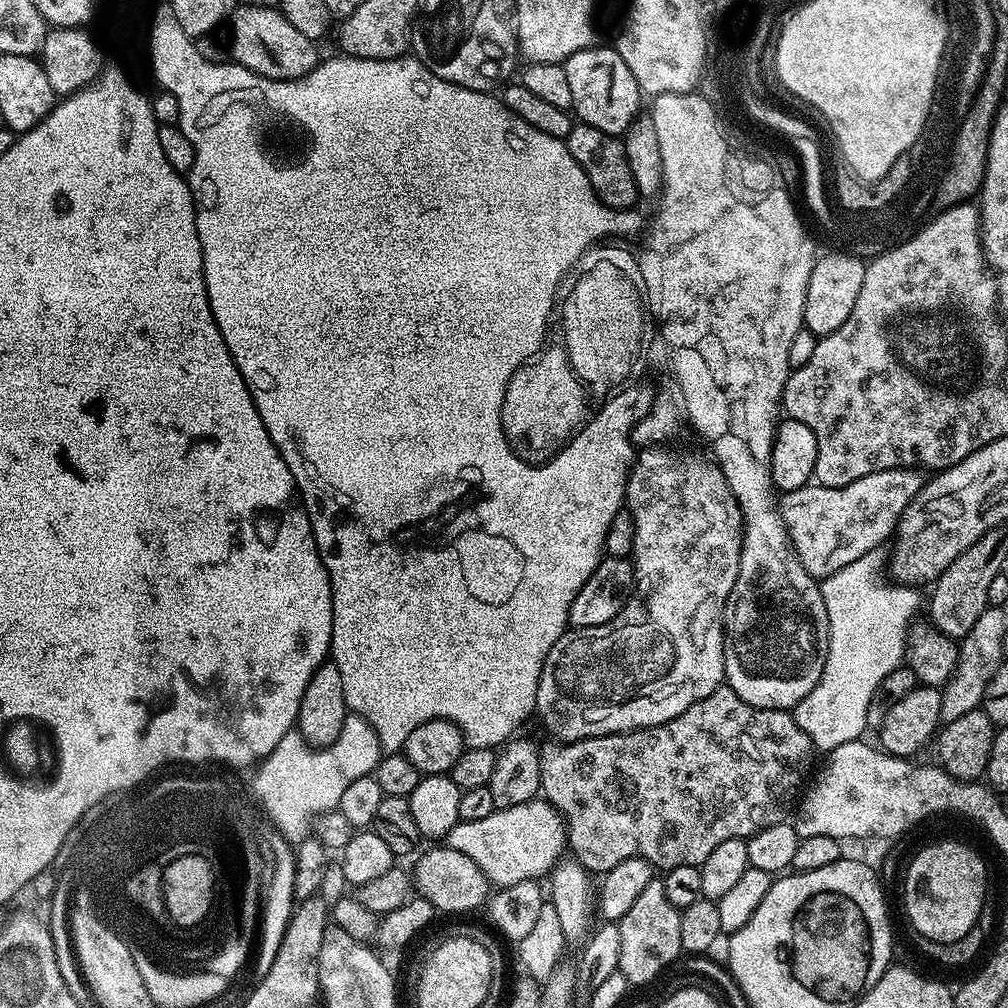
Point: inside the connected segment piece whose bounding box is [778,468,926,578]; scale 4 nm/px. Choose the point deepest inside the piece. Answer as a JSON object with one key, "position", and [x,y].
{"position":[830,528]}

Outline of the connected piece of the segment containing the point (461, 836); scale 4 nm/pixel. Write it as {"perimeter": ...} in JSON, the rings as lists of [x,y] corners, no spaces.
{"perimeter":[[[535,798],[508,809],[497,808],[487,818],[475,822],[461,820],[449,830],[446,844],[458,850],[458,854],[466,854],[466,858],[470,858],[470,862],[474,862],[493,885],[506,888],[527,880],[539,881],[540,876],[547,877],[561,863],[560,855],[566,852],[566,823],[555,805],[543,798]]]}

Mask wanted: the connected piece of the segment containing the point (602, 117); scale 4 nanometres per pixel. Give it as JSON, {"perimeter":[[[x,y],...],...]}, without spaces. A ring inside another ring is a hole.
{"perimeter":[[[615,47],[583,48],[564,61],[563,66],[566,79],[570,81],[570,91],[574,93],[571,111],[575,119],[582,124],[598,126],[598,130],[611,136],[623,137],[638,114],[636,107],[642,101],[642,93],[634,74],[630,74],[630,66],[622,62]]]}

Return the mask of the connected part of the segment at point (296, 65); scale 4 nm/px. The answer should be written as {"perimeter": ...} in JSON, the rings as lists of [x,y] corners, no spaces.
{"perimeter":[[[264,4],[233,7],[226,24],[227,28],[226,48],[231,59],[260,76],[271,80],[297,80],[317,66],[317,41],[306,38],[306,34],[300,33],[295,26],[290,26],[279,7],[267,8]]]}

